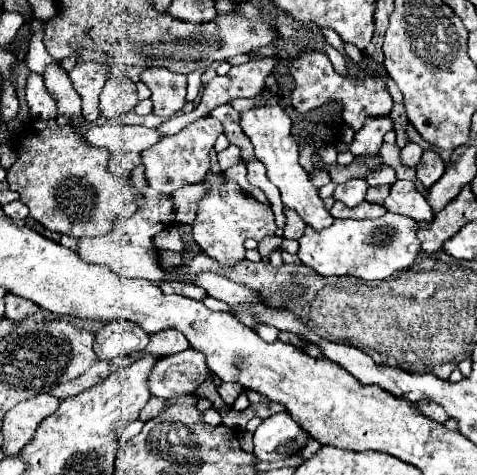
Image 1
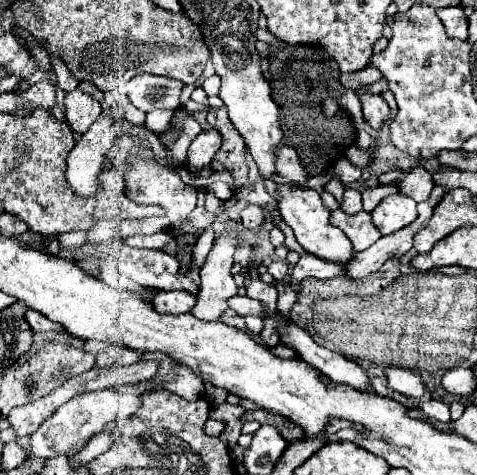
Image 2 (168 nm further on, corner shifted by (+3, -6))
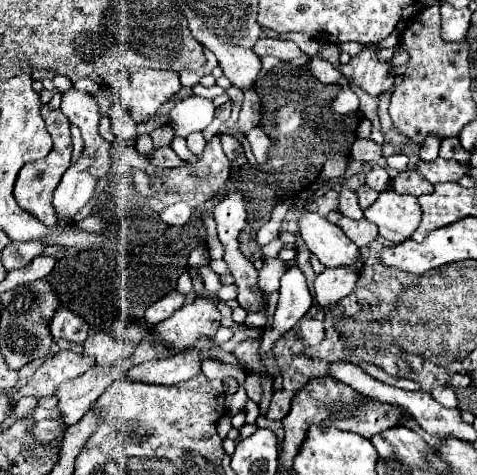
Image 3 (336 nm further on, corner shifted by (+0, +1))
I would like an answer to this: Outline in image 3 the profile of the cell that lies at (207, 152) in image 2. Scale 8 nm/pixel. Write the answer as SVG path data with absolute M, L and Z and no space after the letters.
M223 133L223 135L217 135L217 137L219 137L219 141L221 141L221 145L223 145L225 153L227 153L227 157L233 161L233 157L235 157L235 149L237 149L239 141L237 141L233 135L227 135L227 133Z

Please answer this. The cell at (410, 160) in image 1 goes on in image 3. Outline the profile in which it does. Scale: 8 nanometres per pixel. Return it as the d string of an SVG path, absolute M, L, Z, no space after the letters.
M373 167L373 169L367 173L367 181L365 181L365 183L367 183L369 187L381 191L381 189L385 187L387 181L389 181L389 173L387 173L387 169L383 169L383 167Z

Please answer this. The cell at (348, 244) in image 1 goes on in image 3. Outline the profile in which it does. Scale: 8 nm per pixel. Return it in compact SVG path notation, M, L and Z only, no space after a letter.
M289 267L287 273L281 277L281 289L279 289L279 305L273 319L273 329L263 333L261 341L261 355L269 351L275 341L289 329L297 325L297 321L309 311L311 307L311 293L307 289L305 275L299 267Z

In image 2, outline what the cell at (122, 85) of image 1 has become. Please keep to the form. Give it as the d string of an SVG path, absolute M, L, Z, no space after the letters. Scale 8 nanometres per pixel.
M102 112L100 118L90 126L86 134L76 142L68 156L66 182L78 198L90 198L100 190L100 172L106 160L106 152L116 138L112 120L108 112Z

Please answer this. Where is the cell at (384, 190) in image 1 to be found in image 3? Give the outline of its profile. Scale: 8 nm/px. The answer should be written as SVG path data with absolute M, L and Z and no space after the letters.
M363 185L363 187L357 189L357 195L359 195L359 205L361 205L361 209L367 209L381 193L375 191L375 189L371 189L371 187L367 187L367 185Z

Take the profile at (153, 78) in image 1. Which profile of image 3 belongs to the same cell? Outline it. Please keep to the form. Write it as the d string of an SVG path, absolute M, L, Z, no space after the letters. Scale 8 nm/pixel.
M141 69L131 75L131 117L141 123L163 109L163 103L173 99L181 89L179 73Z

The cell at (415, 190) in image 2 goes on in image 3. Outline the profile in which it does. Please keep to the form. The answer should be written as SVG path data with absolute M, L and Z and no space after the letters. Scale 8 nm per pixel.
M415 167L395 173L393 175L393 191L397 193L409 193L409 195L425 195L433 191L433 185L429 181L423 181L423 177L419 177L419 173L415 173Z

